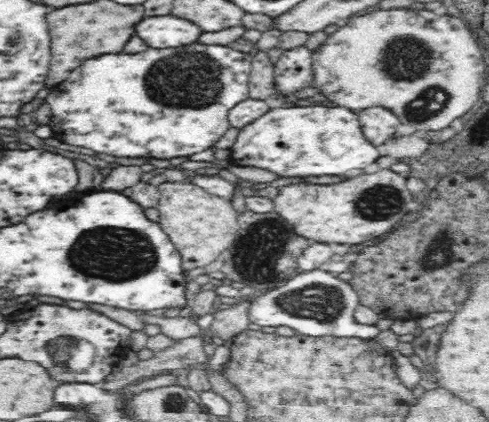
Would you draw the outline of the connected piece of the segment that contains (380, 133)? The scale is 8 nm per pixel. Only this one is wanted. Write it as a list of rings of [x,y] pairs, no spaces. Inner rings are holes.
[[[374,106],[374,108],[366,108],[356,112],[360,124],[362,124],[362,132],[364,136],[372,142],[378,144],[386,142],[390,136],[394,135],[396,126],[399,124],[399,119],[382,106]]]

